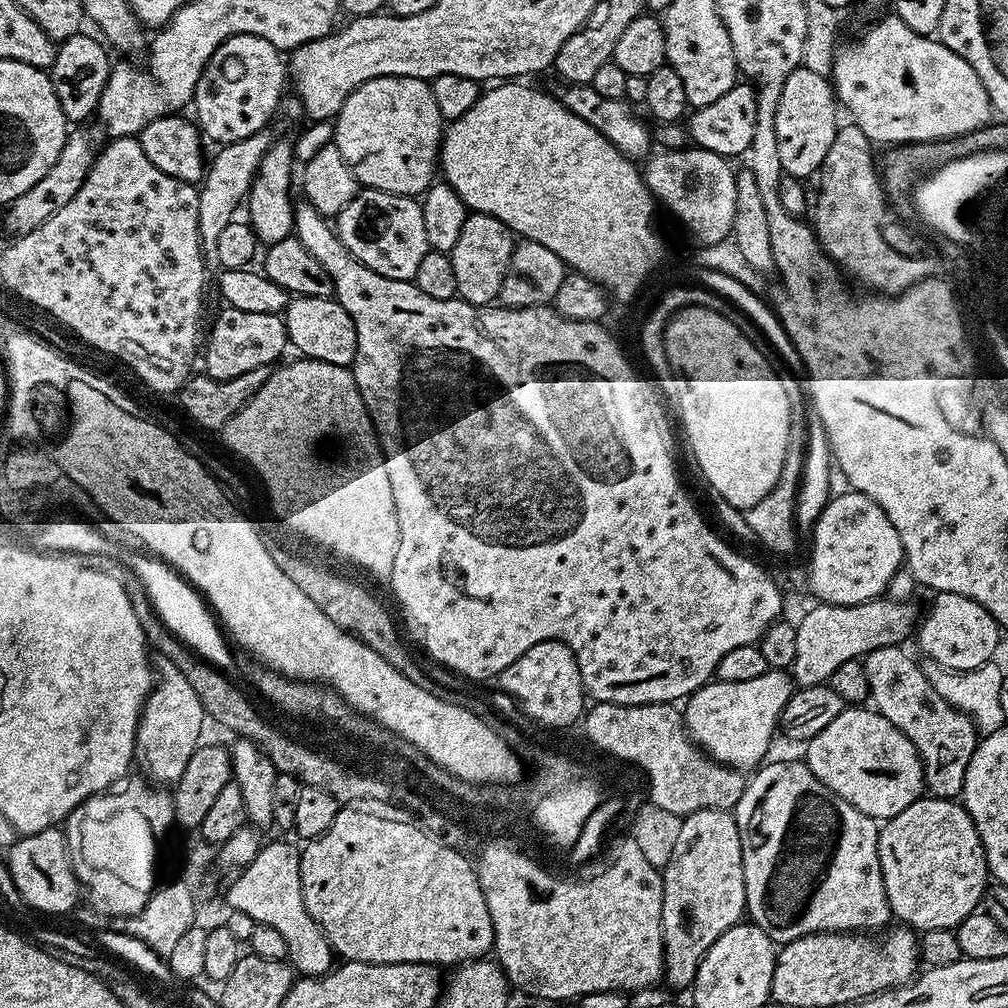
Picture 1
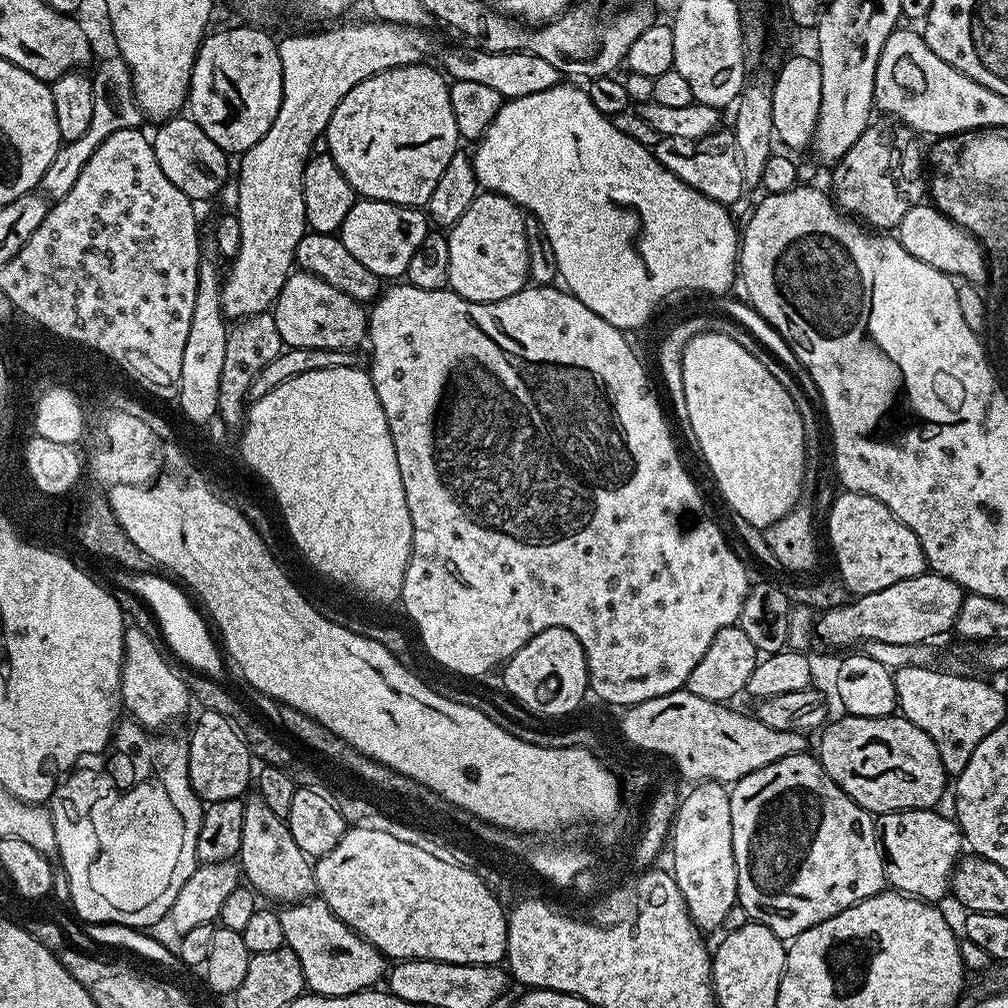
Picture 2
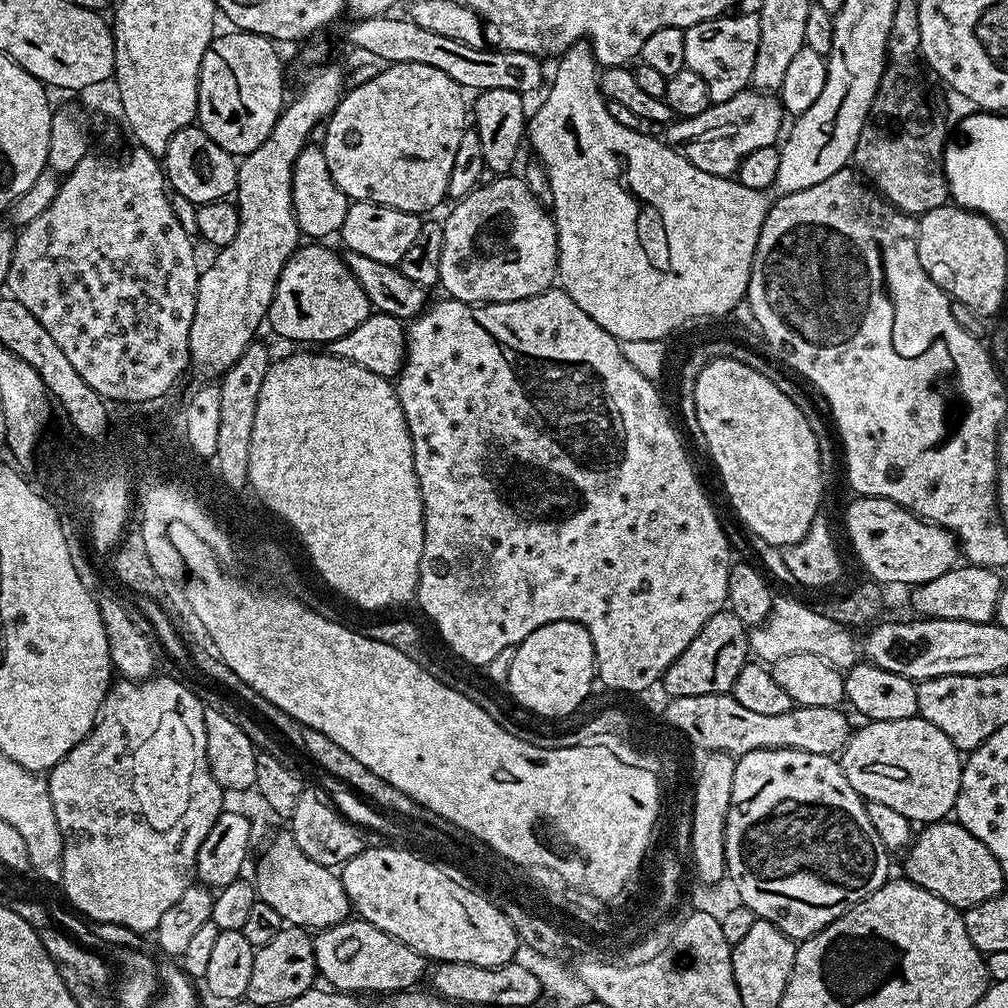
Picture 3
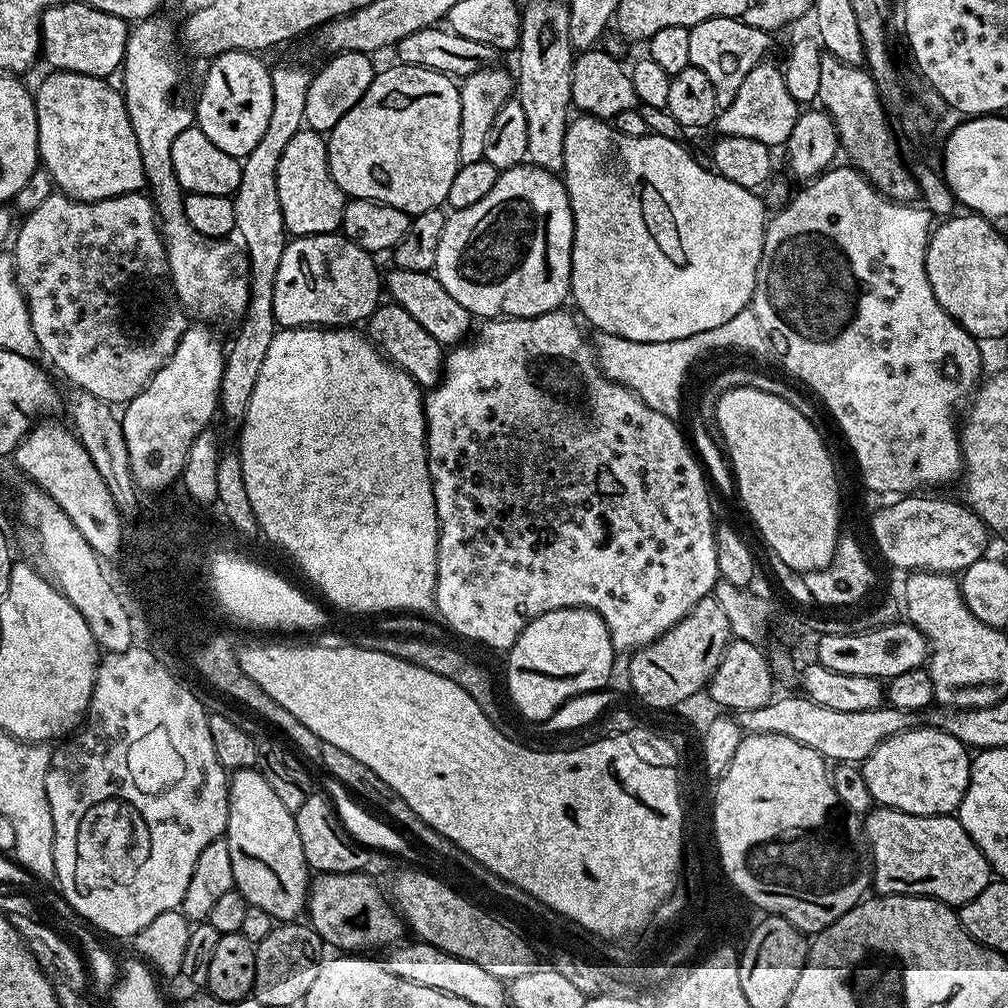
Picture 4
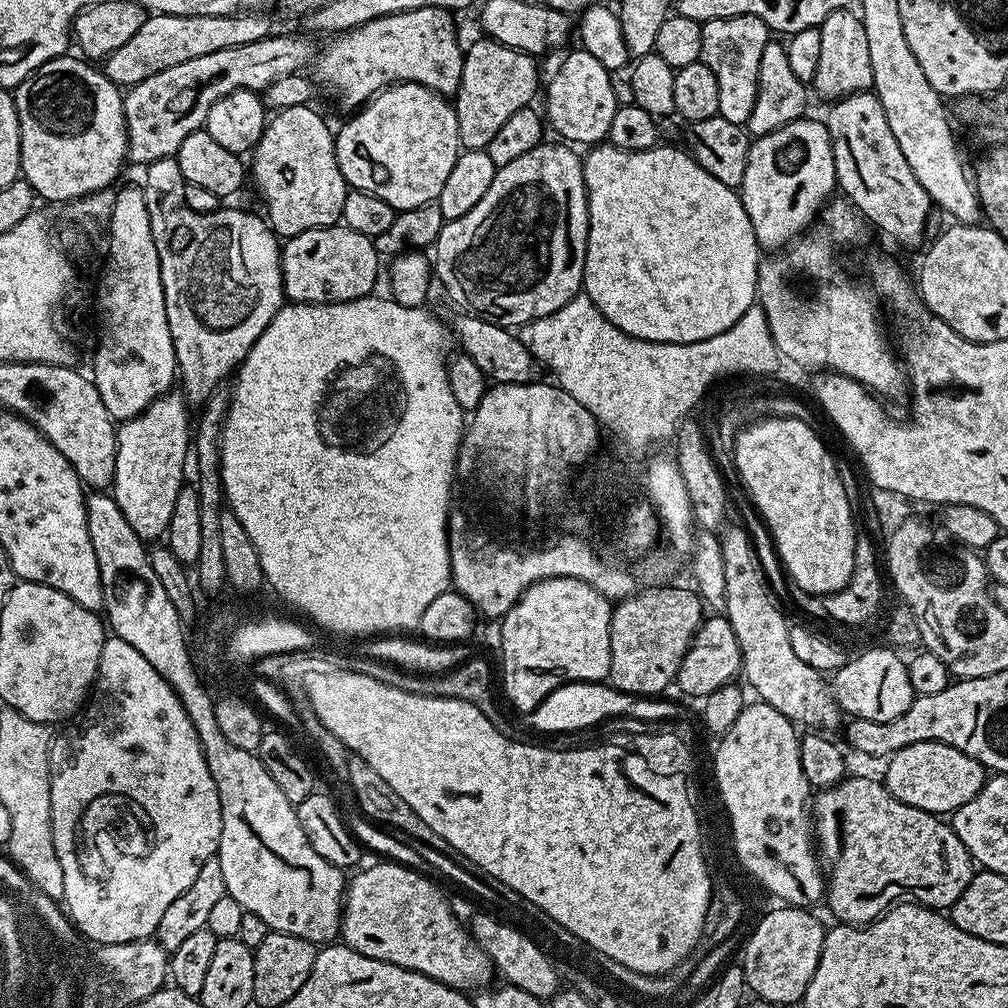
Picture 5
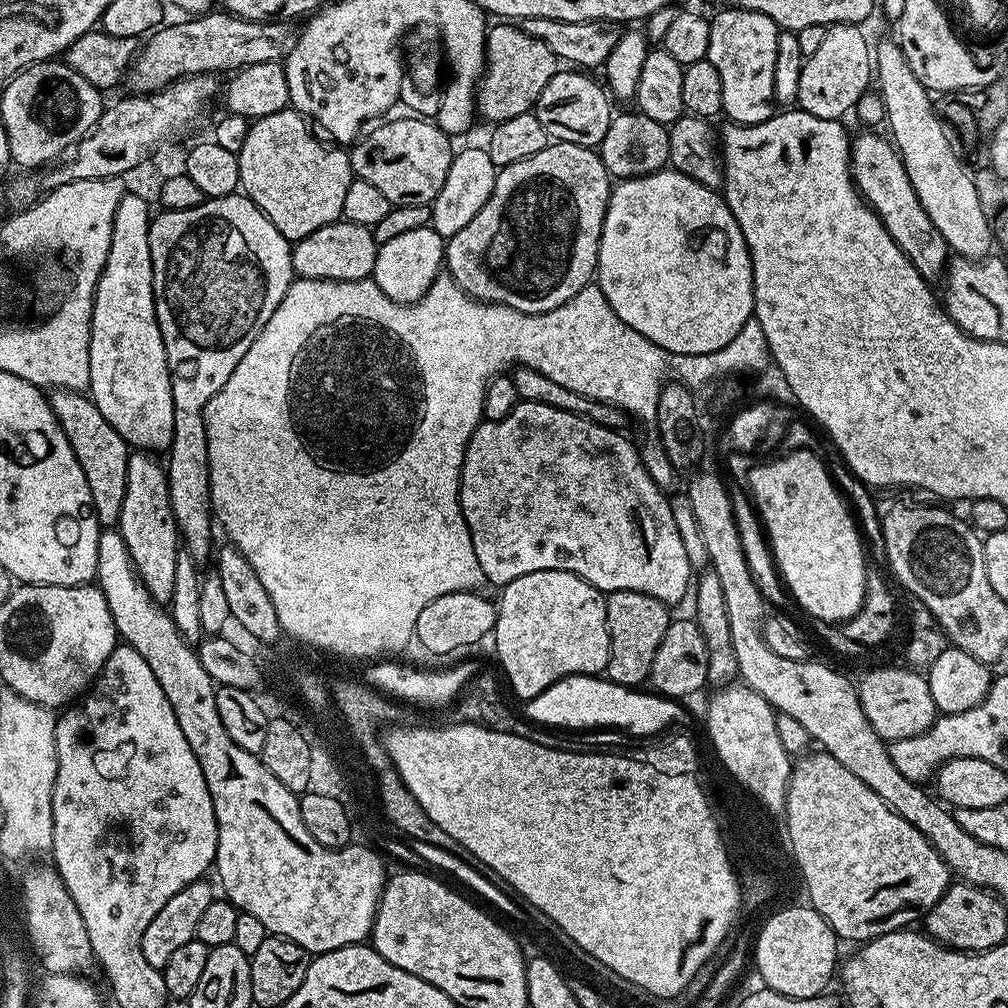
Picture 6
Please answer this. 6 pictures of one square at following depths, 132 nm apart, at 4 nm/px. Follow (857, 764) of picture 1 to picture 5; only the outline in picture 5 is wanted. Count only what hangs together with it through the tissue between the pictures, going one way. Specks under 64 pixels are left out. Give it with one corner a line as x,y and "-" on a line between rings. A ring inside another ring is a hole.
933,740
914,742
914,746
898,750
893,756
887,757
886,764
888,769
882,775
882,783
888,793
918,810
933,814
955,812
966,802
970,802
970,798
974,798
978,790
982,790
986,779
983,764
962,754
962,750
954,750
954,746

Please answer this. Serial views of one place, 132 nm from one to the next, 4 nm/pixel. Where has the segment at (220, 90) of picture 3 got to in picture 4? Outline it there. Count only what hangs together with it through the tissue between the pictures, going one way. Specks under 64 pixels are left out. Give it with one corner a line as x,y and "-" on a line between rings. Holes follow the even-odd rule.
228,51
215,57
211,64
198,104
194,106
197,127
210,142
236,159
248,156
261,141
273,110
273,82
271,69
257,53

